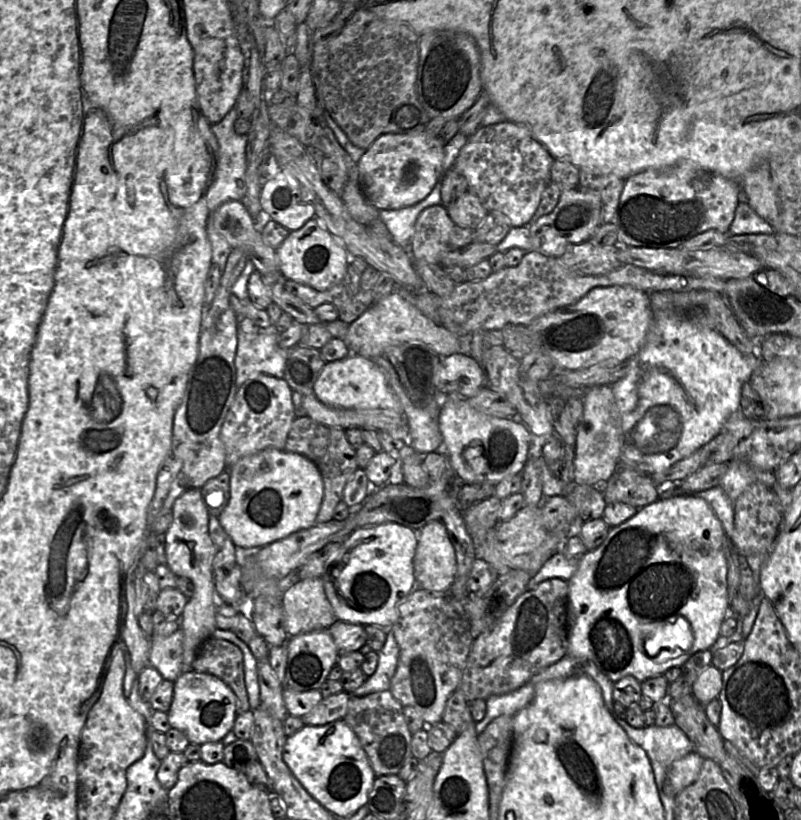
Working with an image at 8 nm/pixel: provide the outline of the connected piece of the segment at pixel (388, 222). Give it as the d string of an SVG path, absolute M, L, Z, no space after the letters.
M441 180L425 199L415 205L399 210L379 210L378 219L385 224L389 237L400 247L407 249L409 253L418 216L429 207L441 205L440 191Z

